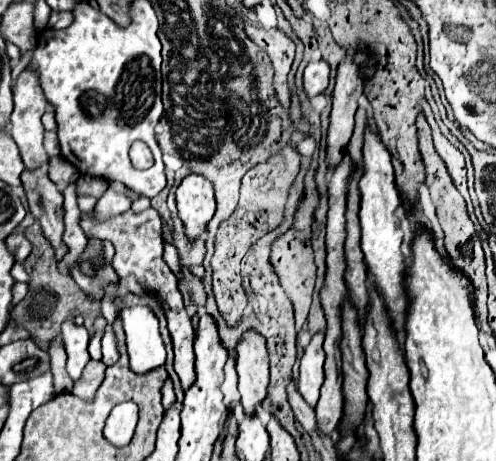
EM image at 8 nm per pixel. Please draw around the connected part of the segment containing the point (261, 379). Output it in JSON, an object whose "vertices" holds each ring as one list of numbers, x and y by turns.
{"vertices":[[247,332,237,346,237,372,241,404,247,416,255,416,255,408,267,398,269,386,269,356,265,338,257,332]]}

